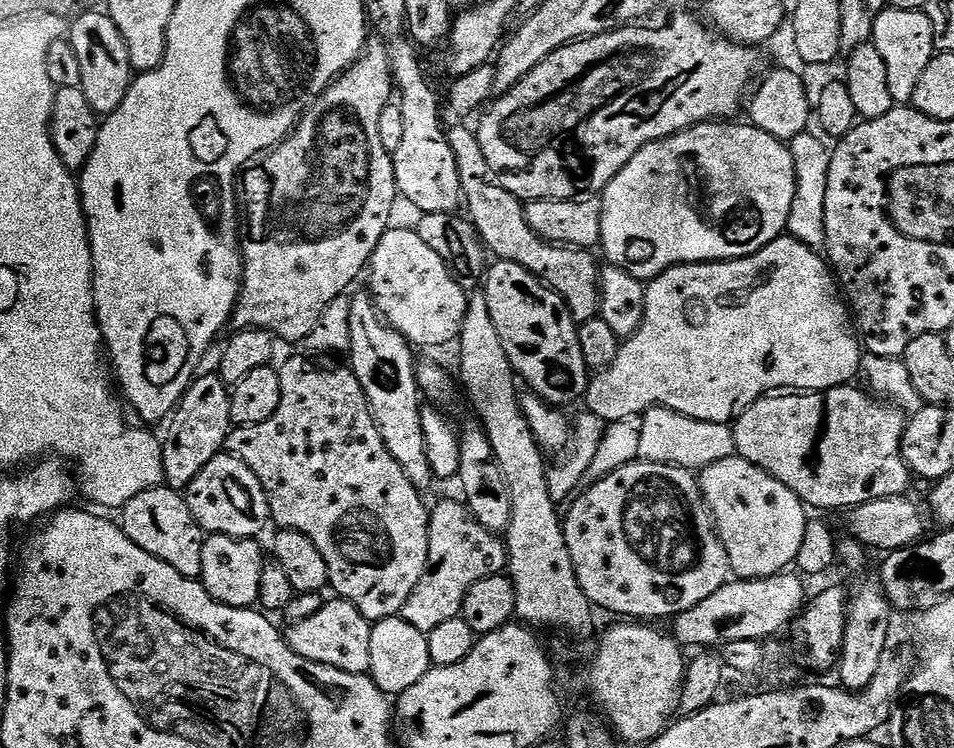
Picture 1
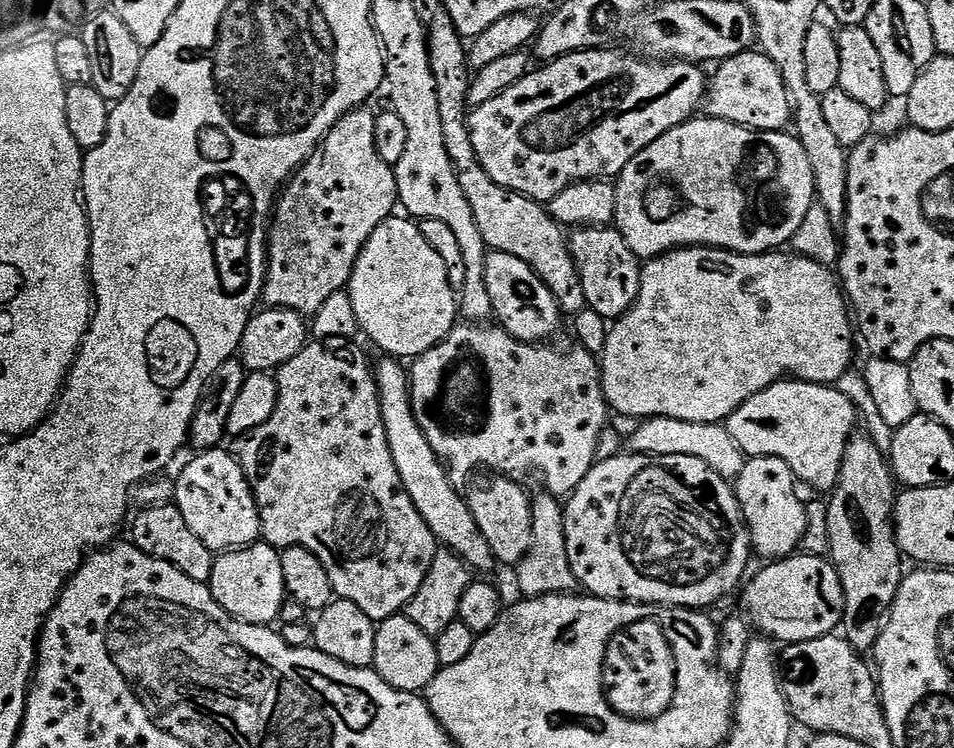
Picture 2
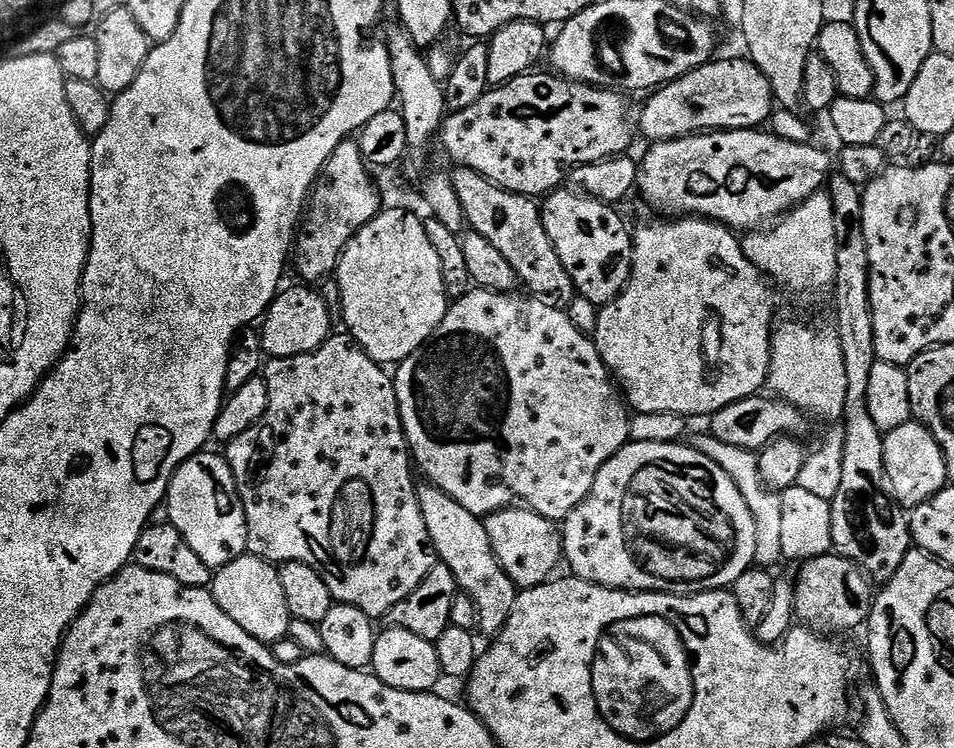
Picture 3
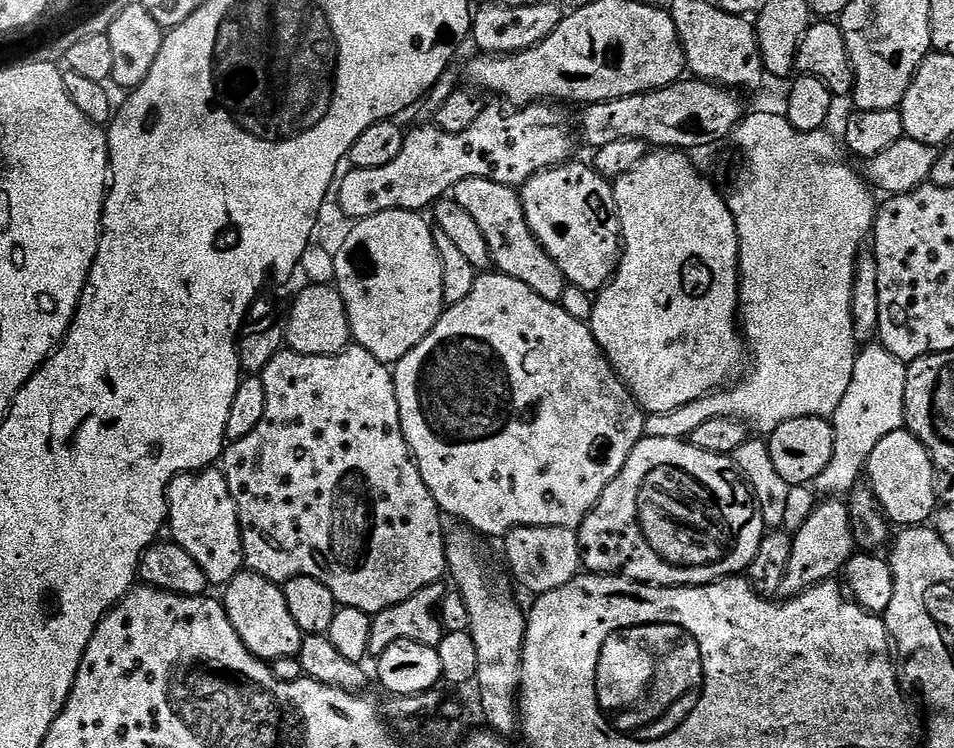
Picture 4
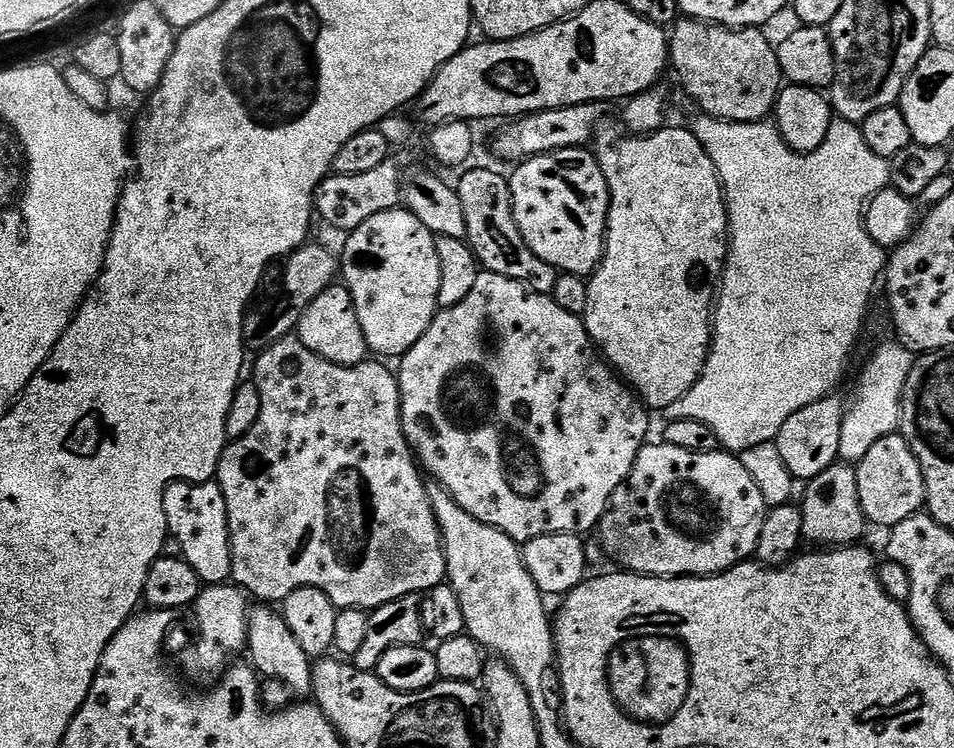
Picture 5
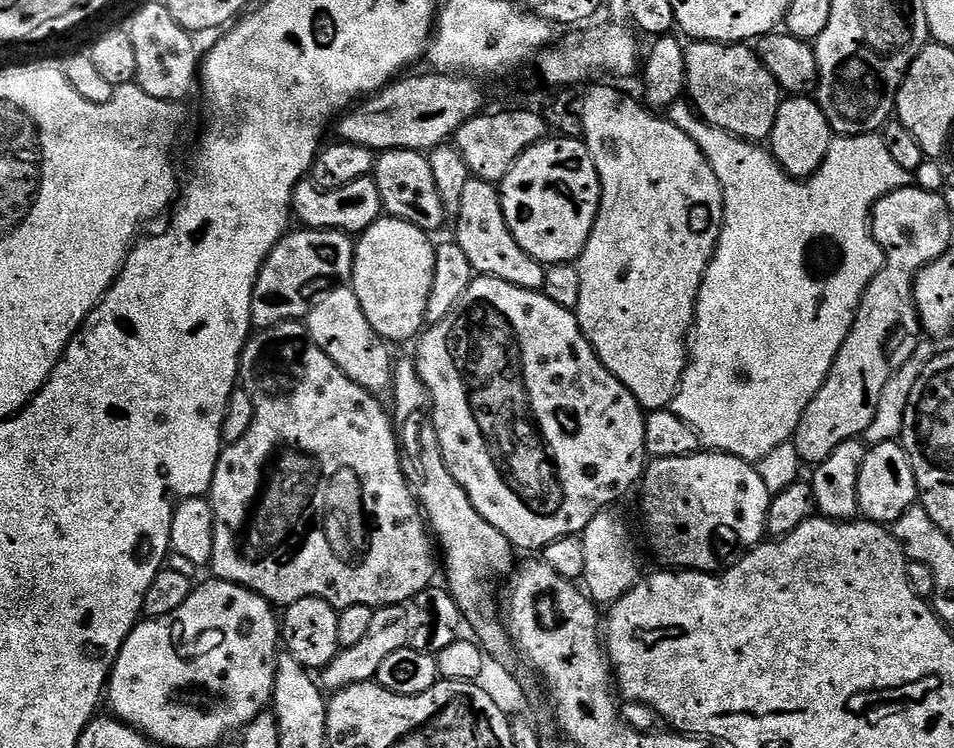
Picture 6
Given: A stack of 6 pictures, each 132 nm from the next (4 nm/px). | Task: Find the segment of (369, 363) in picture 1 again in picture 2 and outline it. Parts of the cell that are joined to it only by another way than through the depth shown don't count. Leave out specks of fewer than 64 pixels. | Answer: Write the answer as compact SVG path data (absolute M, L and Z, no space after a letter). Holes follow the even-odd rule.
M384 358L380 365L375 365L374 375L380 391L382 406L382 422L386 426L386 442L390 442L390 458L394 458L394 466L398 469L398 478L402 478L402 486L406 494L410 494L410 502L414 502L414 510L422 514L422 522L430 526L437 541L447 551L463 560L469 569L476 574L488 574L498 568L494 550L490 550L490 542L482 530L478 530L478 522L474 522L474 514L470 514L470 506L462 495L461 489L452 485L448 477L448 469L434 454L430 442L426 442L426 434L422 434L422 426L414 418L412 409L412 389L410 372L404 368L399 359Z

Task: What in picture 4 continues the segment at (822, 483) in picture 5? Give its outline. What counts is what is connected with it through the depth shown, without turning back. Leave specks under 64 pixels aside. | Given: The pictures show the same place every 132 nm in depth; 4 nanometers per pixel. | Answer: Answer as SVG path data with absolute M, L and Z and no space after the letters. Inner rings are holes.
M824 498L817 503L815 510L802 522L802 526L792 537L790 562L782 577L780 596L791 598L826 580L839 577L848 565L848 559L857 551L852 537L848 505L840 498Z

